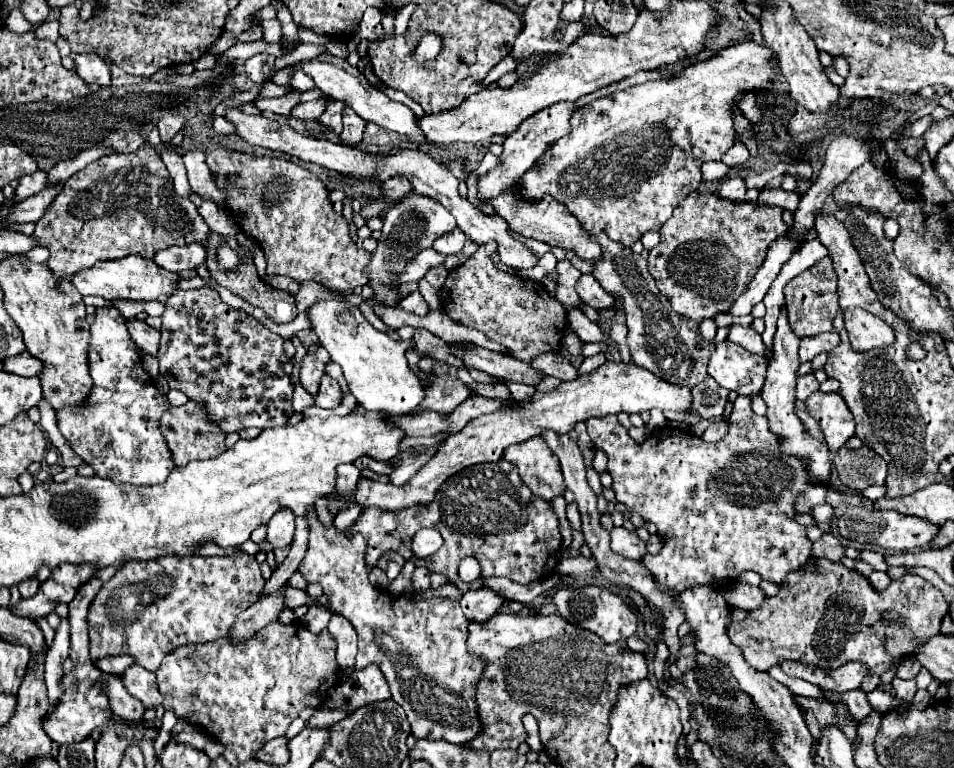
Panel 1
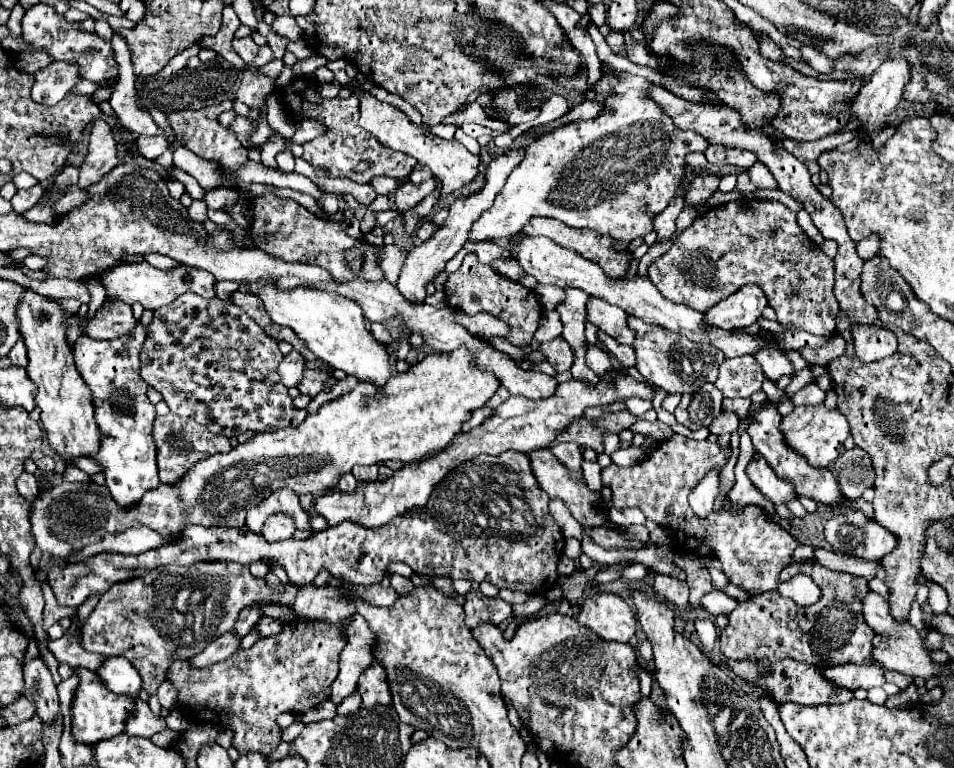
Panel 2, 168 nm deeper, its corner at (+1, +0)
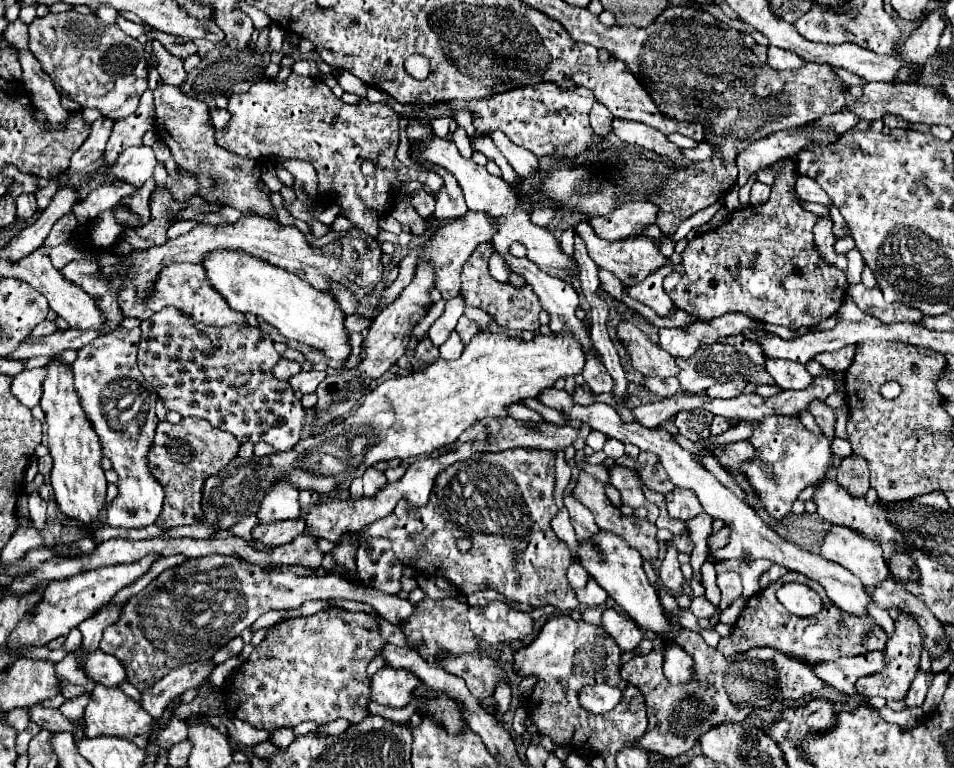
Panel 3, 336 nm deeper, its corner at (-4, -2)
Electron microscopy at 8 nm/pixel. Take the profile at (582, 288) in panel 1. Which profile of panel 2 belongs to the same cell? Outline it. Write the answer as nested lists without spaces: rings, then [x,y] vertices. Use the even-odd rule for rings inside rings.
[[[601,298],[587,300],[587,320],[591,324],[595,324],[599,330],[613,336],[621,344],[631,346],[631,342],[635,338],[633,330],[627,326],[627,312],[619,310],[619,306],[611,306],[611,304],[603,302]]]

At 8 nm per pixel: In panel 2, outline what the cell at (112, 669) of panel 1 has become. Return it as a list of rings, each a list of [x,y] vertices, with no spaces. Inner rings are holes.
[[[59,638],[59,640],[51,640],[47,644],[47,648],[55,654],[55,658],[59,662],[67,662],[69,666],[83,666],[83,668],[91,668],[91,670],[99,670],[101,664],[107,660],[107,656],[101,654],[89,654],[87,650],[81,648],[81,642],[75,638]]]

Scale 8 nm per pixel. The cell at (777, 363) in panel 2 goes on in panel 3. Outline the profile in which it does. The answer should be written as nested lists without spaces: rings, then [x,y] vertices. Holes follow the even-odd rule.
[[[768,358],[766,370],[782,390],[804,390],[814,382],[802,364],[792,364],[790,360]]]

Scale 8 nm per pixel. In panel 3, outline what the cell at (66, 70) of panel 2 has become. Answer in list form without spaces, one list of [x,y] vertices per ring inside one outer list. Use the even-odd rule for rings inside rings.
[[[18,50],[18,62],[22,64],[22,82],[32,100],[32,106],[42,110],[52,128],[60,130],[68,124],[68,112],[60,106],[60,94],[52,88],[52,80],[44,76],[40,62],[30,50]]]

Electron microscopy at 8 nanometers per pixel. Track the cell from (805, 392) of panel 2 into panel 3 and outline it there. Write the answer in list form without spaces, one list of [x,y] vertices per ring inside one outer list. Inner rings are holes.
[[[814,400],[810,414],[816,418],[816,424],[820,426],[820,430],[832,440],[834,438],[834,426],[836,426],[836,414],[832,408],[828,408],[824,402]]]

